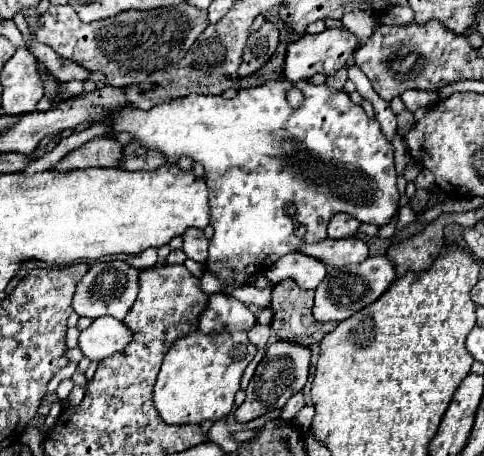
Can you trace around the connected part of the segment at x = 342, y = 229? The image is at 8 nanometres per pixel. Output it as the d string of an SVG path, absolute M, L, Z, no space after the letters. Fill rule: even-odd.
M336 214L328 224L328 236L330 238L350 238L356 236L360 228L360 222L348 214Z

